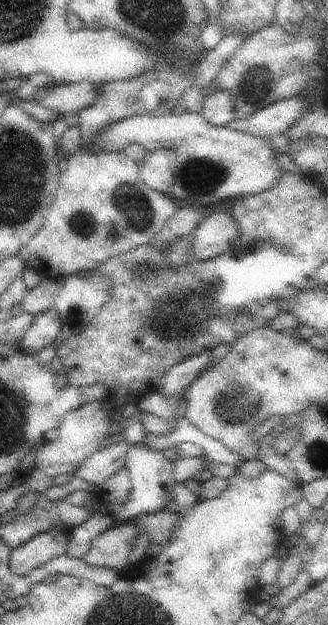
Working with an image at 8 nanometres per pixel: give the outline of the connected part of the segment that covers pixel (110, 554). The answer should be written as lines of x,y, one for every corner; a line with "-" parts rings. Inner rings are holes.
124,523
118,527
112,527
98,535
88,553
84,555
84,561
92,567
104,567
104,569
122,569
130,553
134,551
134,545
138,541
138,529
134,523

